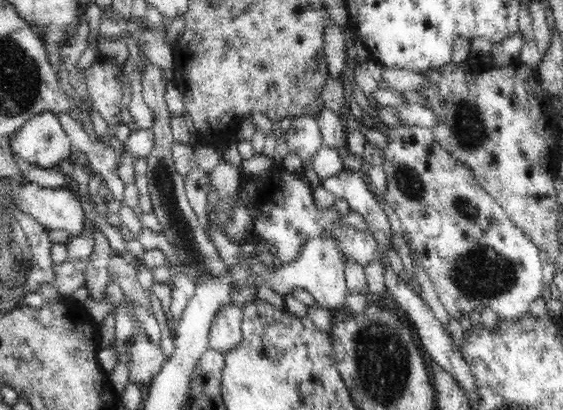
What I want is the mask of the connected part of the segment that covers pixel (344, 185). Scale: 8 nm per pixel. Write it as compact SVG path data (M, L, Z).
M344 168L338 175L324 178L321 186L336 197L347 201L351 211L356 211L364 217L369 232L382 249L388 252L393 248L390 242L390 223L365 176Z

